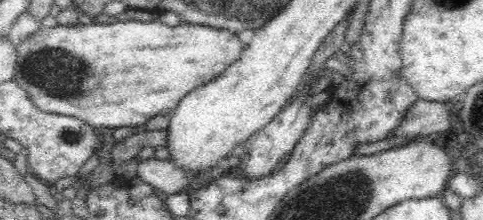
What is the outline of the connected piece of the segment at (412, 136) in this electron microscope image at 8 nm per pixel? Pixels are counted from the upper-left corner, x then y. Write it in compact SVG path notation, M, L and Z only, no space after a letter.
M418 99L411 109L403 114L399 126L395 126L385 139L395 137L405 140L415 140L434 132L455 128L455 106L451 102L435 102Z

